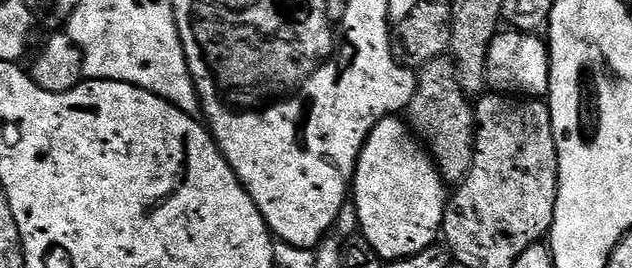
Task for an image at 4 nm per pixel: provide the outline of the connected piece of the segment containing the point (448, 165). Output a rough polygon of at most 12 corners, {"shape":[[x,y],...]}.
{"shape":[[452,59],[420,69],[407,123],[446,185],[473,161],[475,108]]}

